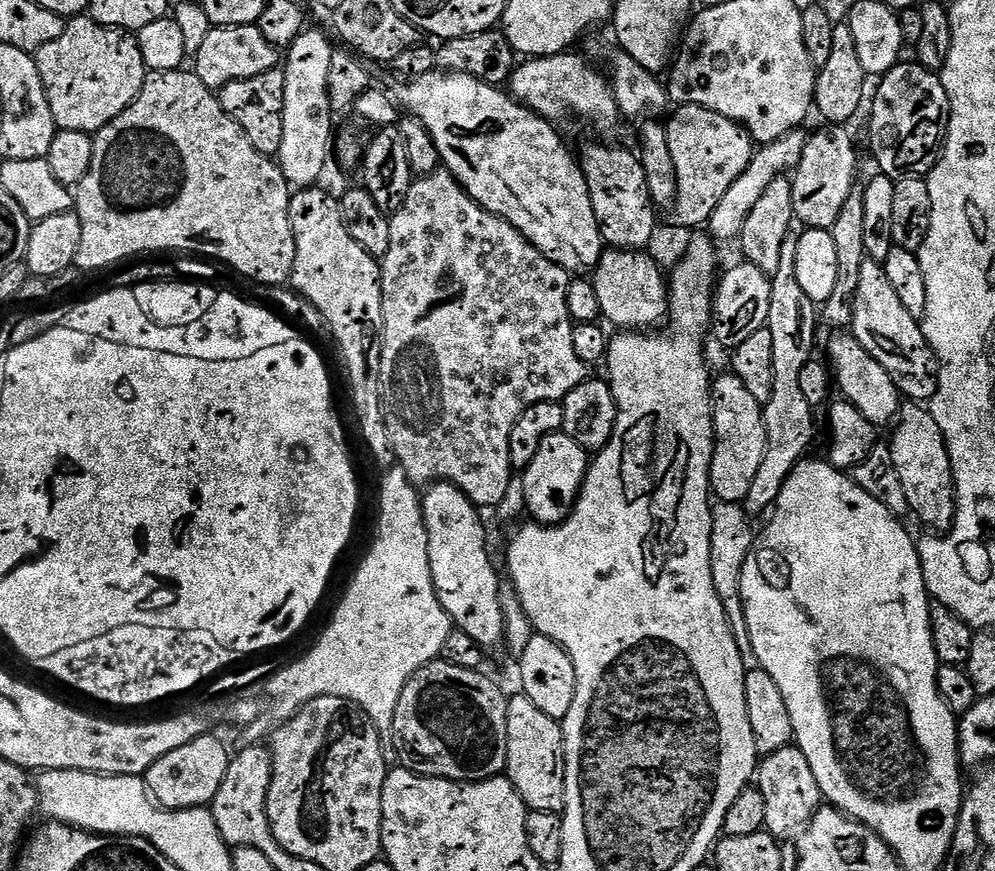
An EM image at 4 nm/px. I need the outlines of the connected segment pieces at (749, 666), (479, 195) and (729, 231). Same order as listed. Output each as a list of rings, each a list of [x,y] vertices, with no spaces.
[[[717,503],[712,509],[712,577],[714,578],[714,590],[718,590],[720,601],[724,604],[724,612],[728,615],[732,633],[738,642],[738,654],[742,654],[742,666],[745,672],[761,668],[758,662],[758,654],[754,654],[754,646],[750,642],[744,603],[740,597],[742,566],[746,562],[754,543],[751,523],[753,524],[753,521],[740,504]]]
[[[437,70],[430,74],[422,74],[422,78],[414,78],[401,83],[399,86],[397,94],[394,94],[397,103],[407,115],[417,116],[422,122],[422,126],[426,126],[426,130],[430,130],[430,138],[434,138],[434,146],[438,146],[441,165],[447,168],[449,174],[467,190],[470,198],[474,198],[474,202],[478,202],[490,214],[510,222],[510,226],[517,228],[539,252],[546,258],[550,258],[550,262],[554,262],[559,268],[565,268],[569,274],[583,273],[580,272],[583,268],[588,268],[587,270],[595,269],[596,265],[600,263],[600,256],[606,250],[606,245],[604,239],[600,237],[598,218],[594,218],[594,202],[590,202],[590,186],[586,182],[583,170],[580,169],[577,157],[573,153],[572,156],[568,153],[563,138],[556,133],[557,125],[553,121],[547,120],[545,116],[540,116],[537,112],[533,112],[532,109],[521,104],[515,96],[501,90],[497,85],[482,82],[470,74]]]
[[[804,130],[788,132],[782,138],[757,147],[753,151],[752,161],[746,166],[744,173],[734,182],[734,186],[730,186],[730,190],[726,190],[722,202],[718,202],[714,214],[708,220],[706,228],[713,241],[735,241],[742,234],[746,218],[750,214],[750,210],[754,210],[754,202],[758,202],[758,198],[762,198],[766,186],[770,186],[770,182],[774,182],[774,178],[791,173],[802,162],[802,150],[806,150],[808,137],[809,133]]]

